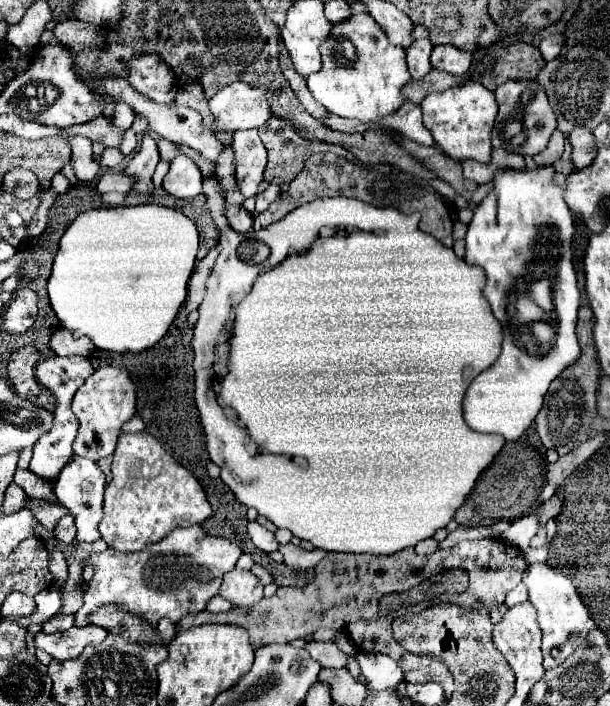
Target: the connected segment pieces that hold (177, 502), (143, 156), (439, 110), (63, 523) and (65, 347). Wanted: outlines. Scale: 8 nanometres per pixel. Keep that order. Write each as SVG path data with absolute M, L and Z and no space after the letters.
M147 432L119 436L111 472L113 478L105 486L99 532L103 540L119 552L139 552L159 542L173 528L201 524L211 516L211 506L197 478L177 464L173 456L163 450L159 440Z
M143 136L141 150L131 158L131 162L125 168L125 174L135 178L135 184L133 184L133 190L135 192L149 194L153 190L151 176L155 172L157 162L159 162L159 152L157 152L155 140L149 138L149 136Z
M475 80L449 88L445 92L429 92L423 102L423 124L433 134L437 146L453 160L477 160L489 162L491 158L491 128L497 116L495 94Z
M68 515L61 518L55 527L54 532L55 536L65 543L74 542L76 537L76 527L73 516Z
M59 328L53 336L51 336L51 350L57 356L69 356L69 354L81 354L81 356L89 356L93 352L93 344L87 338L73 338L67 328Z

